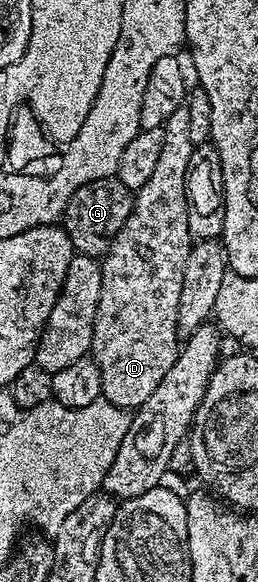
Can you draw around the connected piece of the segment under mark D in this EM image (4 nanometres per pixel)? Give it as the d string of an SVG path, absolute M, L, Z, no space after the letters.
M180 108L164 122L164 148L157 160L153 174L134 195L135 206L123 227L115 233L111 247L102 259L103 283L91 329L91 352L101 372L102 401L134 411L161 384L165 372L173 368L181 349L181 333L178 326L178 301L180 299L182 269L189 257L193 239L189 232L186 211L185 176L189 168L189 156L193 145L193 132L189 128L192 111Z

